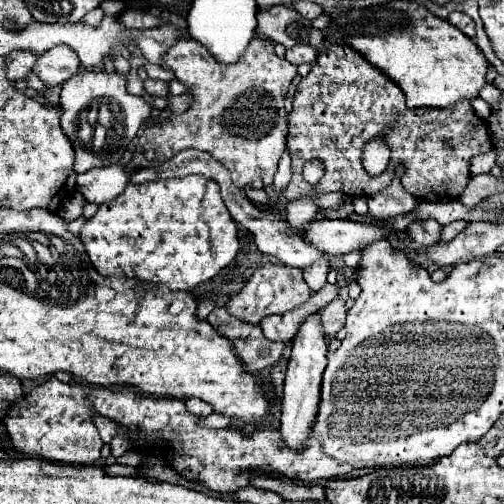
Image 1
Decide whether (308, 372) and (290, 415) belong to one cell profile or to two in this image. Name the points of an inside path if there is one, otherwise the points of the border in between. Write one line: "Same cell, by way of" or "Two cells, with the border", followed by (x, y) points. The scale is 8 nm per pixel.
Same cell, by way of (297, 393)

